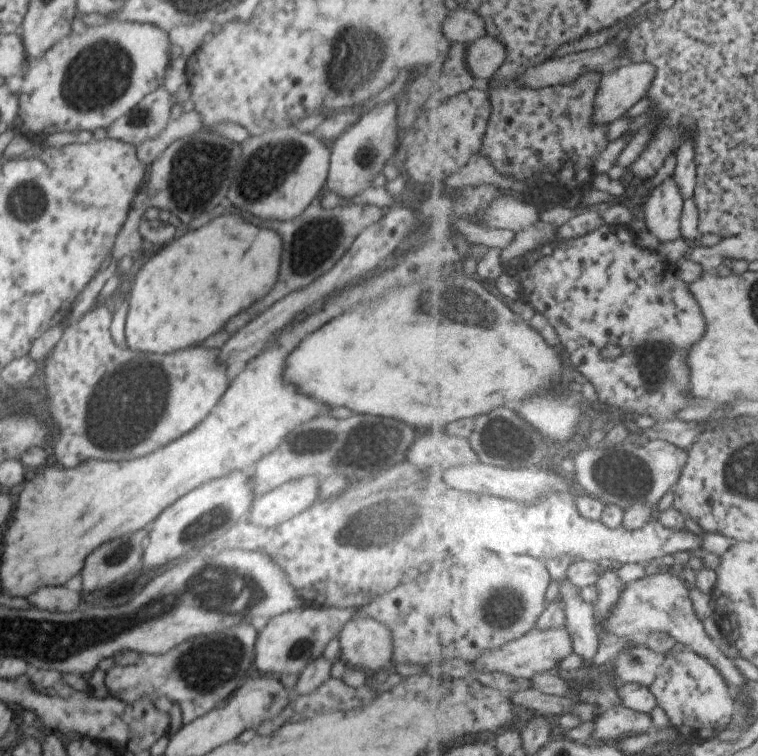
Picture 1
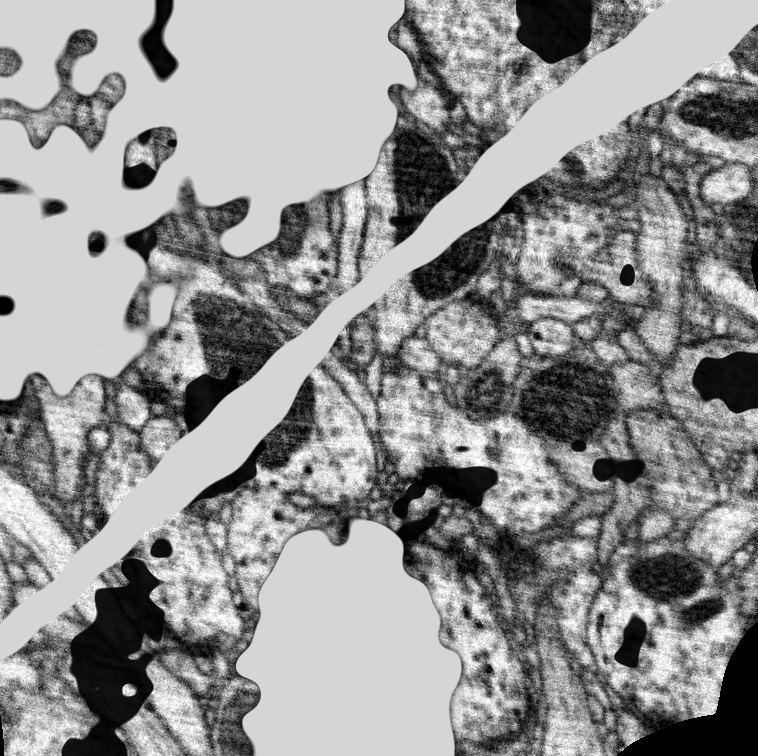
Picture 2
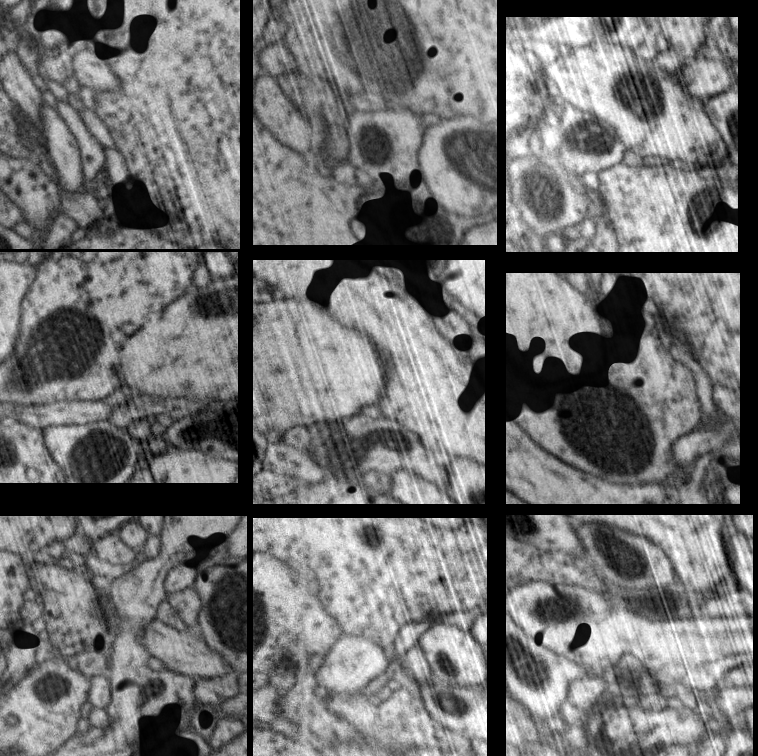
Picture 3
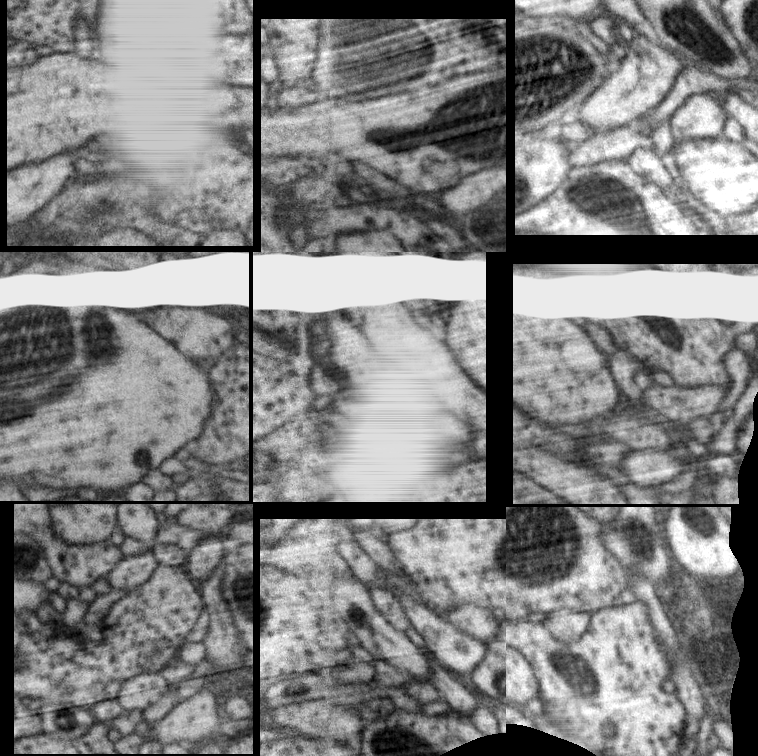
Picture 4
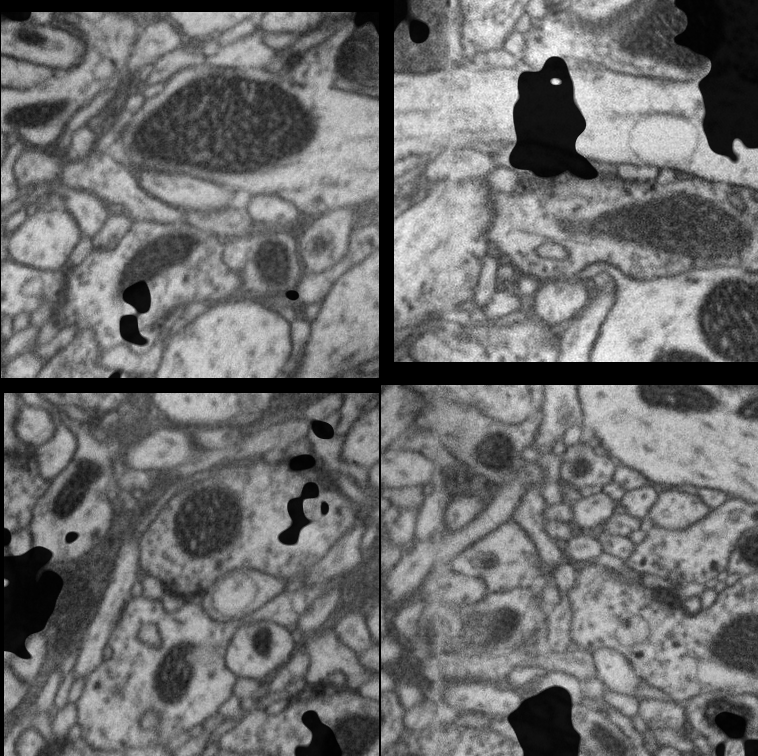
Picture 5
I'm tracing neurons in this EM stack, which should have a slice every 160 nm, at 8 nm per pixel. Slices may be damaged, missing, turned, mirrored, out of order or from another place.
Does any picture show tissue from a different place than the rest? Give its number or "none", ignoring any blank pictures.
2

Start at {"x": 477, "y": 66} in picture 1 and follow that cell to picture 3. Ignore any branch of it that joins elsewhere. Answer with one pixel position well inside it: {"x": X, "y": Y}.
{"x": 275, "y": 61}

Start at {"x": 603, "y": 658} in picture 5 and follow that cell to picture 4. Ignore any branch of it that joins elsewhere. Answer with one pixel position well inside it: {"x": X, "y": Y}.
{"x": 139, "y": 693}

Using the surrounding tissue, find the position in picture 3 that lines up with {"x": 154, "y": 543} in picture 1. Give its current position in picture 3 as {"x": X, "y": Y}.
{"x": 598, "y": 553}

